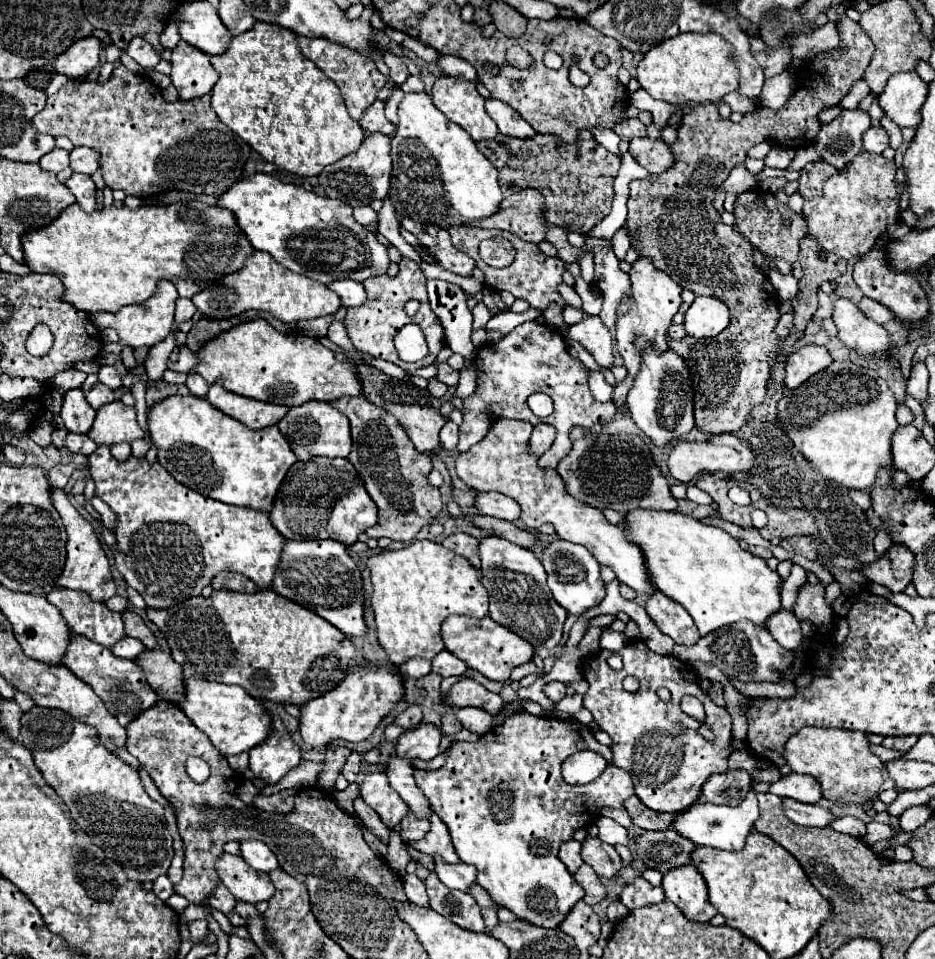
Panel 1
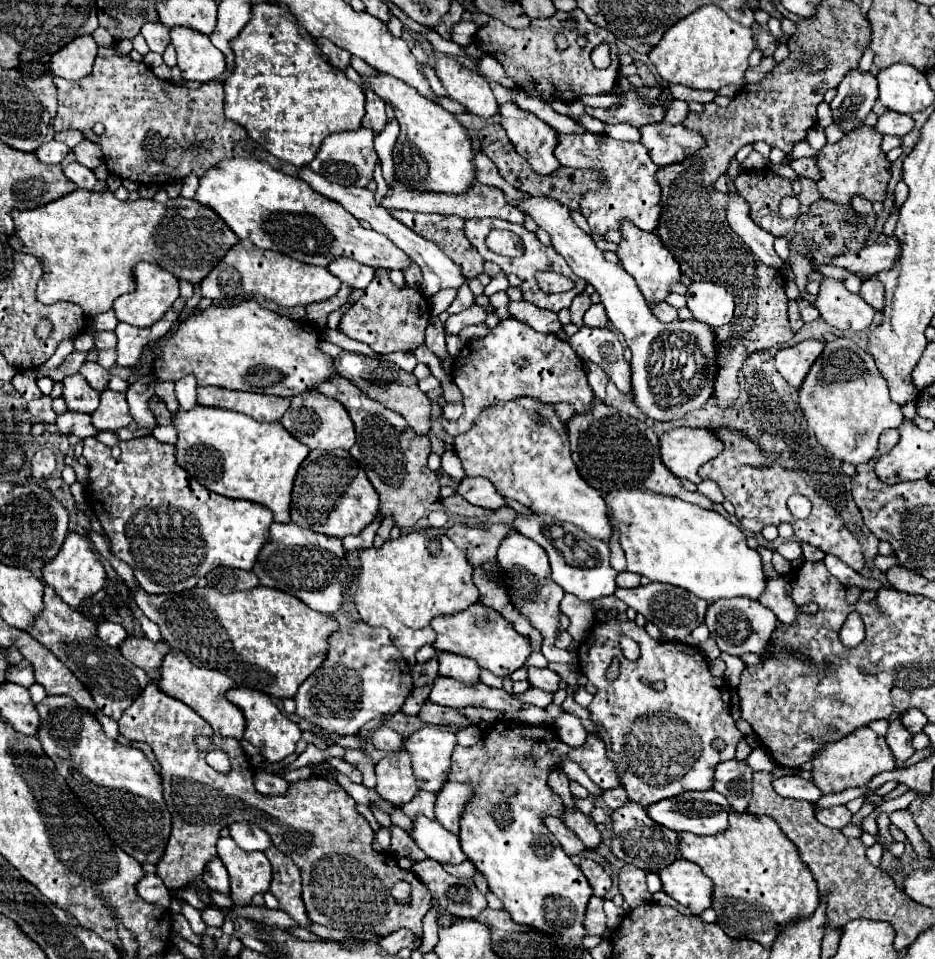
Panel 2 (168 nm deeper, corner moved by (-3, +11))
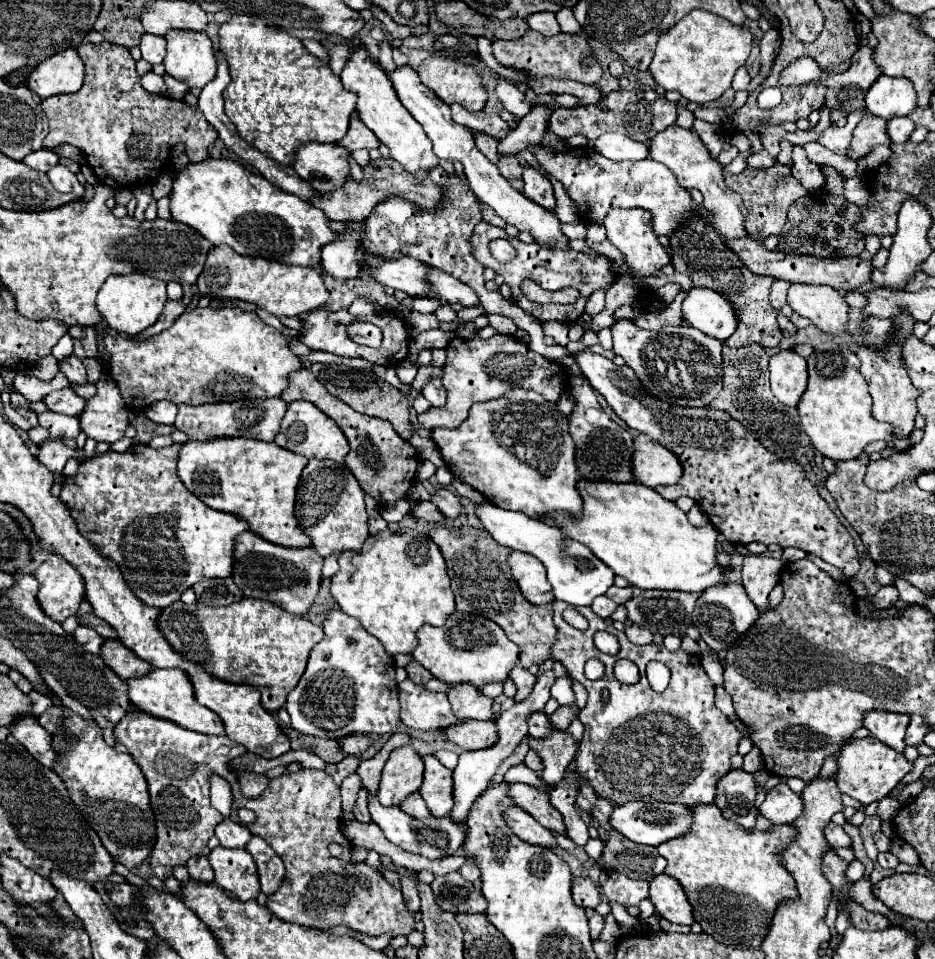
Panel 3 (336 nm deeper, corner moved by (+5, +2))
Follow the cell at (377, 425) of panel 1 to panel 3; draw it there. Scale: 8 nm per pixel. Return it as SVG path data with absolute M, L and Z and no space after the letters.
M308 369L294 371L288 377L288 387L284 389L284 393L280 397L286 403L298 401L298 399L310 401L320 411L324 411L330 419L336 421L336 425L342 429L342 433L346 435L346 439L350 443L350 455L346 457L346 467L358 479L364 493L372 495L378 503L394 503L408 495L408 489L412 487L414 477L416 477L418 455L416 455L416 449L408 441L402 441L400 435L396 435L396 431L392 429L392 425L388 421L378 419L378 417L368 417L368 415L354 411L352 407L348 407L346 403L342 403L340 399L330 395L324 389L324 385L320 385L320 381Z

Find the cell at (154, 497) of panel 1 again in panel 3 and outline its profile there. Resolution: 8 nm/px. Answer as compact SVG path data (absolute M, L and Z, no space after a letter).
M132 445L126 453L104 453L88 457L80 463L74 477L62 483L60 501L70 509L80 535L96 543L104 557L118 563L128 587L134 595L150 607L168 607L194 583L212 577L230 577L232 551L236 535L248 531L248 525L236 515L228 515L200 503L176 475L180 445L152 449L148 445Z

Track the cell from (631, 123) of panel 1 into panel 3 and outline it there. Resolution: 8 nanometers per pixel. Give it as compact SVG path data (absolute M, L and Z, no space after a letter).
M638 85L634 89L618 89L608 95L604 95L598 103L592 105L582 105L576 109L564 109L556 107L550 123L546 127L548 133L554 133L562 141L574 137L574 135L584 135L586 139L594 141L606 131L616 131L622 135L628 135L636 141L648 143L656 133L664 131L668 125L676 121L676 103L660 97L652 87L648 85Z

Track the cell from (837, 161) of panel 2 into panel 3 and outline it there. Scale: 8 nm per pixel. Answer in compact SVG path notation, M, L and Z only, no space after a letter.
M864 117L856 129L854 129L854 137L852 137L852 145L848 149L848 157L852 159L860 159L864 155L868 155L876 145L890 145L892 141L888 139L888 131L886 131L886 121L880 117Z

